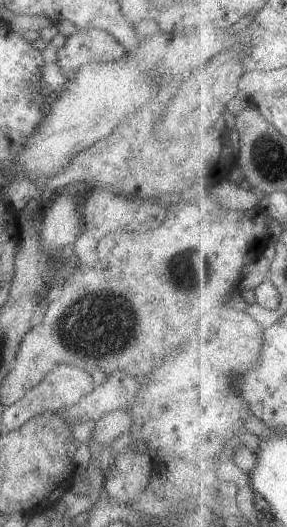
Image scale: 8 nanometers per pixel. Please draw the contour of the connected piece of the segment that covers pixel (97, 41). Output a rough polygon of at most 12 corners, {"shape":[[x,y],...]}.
{"shape":[[77,29],[55,52],[68,80],[86,62],[114,61],[123,45],[101,29]]}

